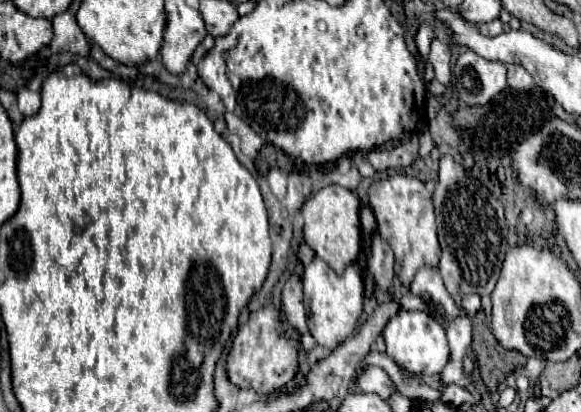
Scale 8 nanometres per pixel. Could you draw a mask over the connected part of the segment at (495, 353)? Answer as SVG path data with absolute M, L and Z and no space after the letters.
M483 313L473 317L473 353L477 357L483 383L491 393L497 391L499 383L515 371L517 365L525 365L525 357L521 353L503 349L497 343Z

